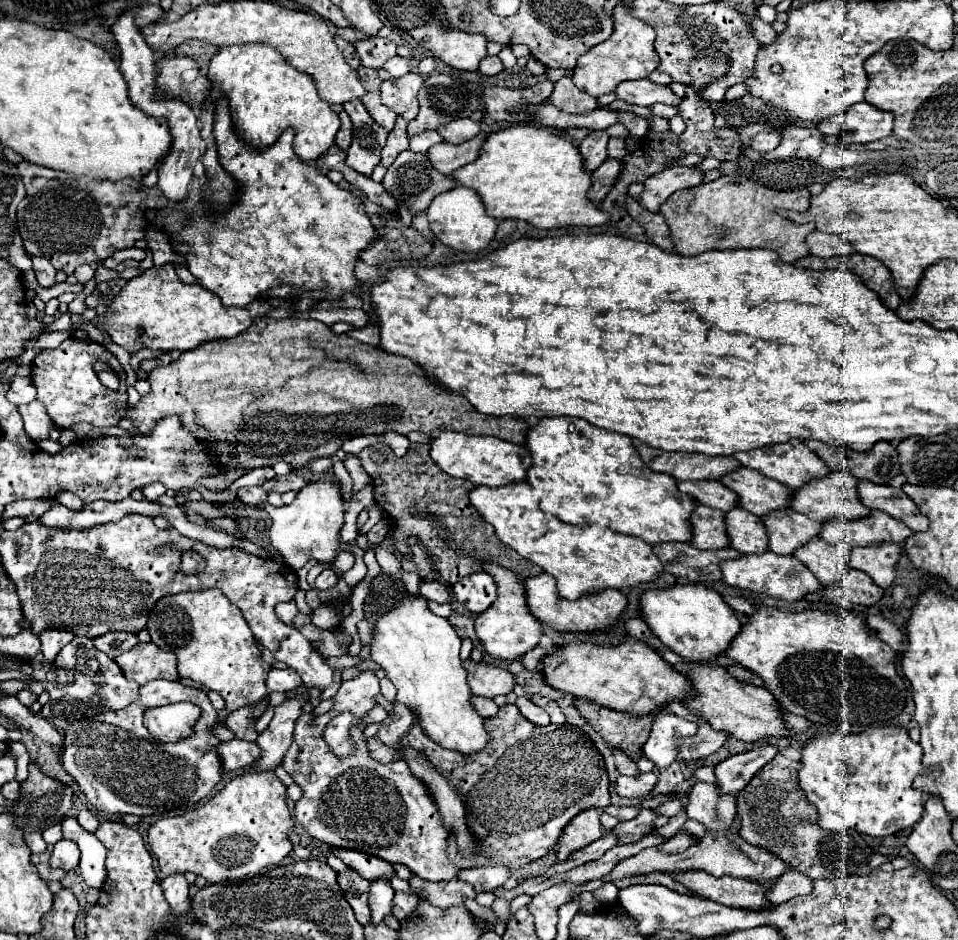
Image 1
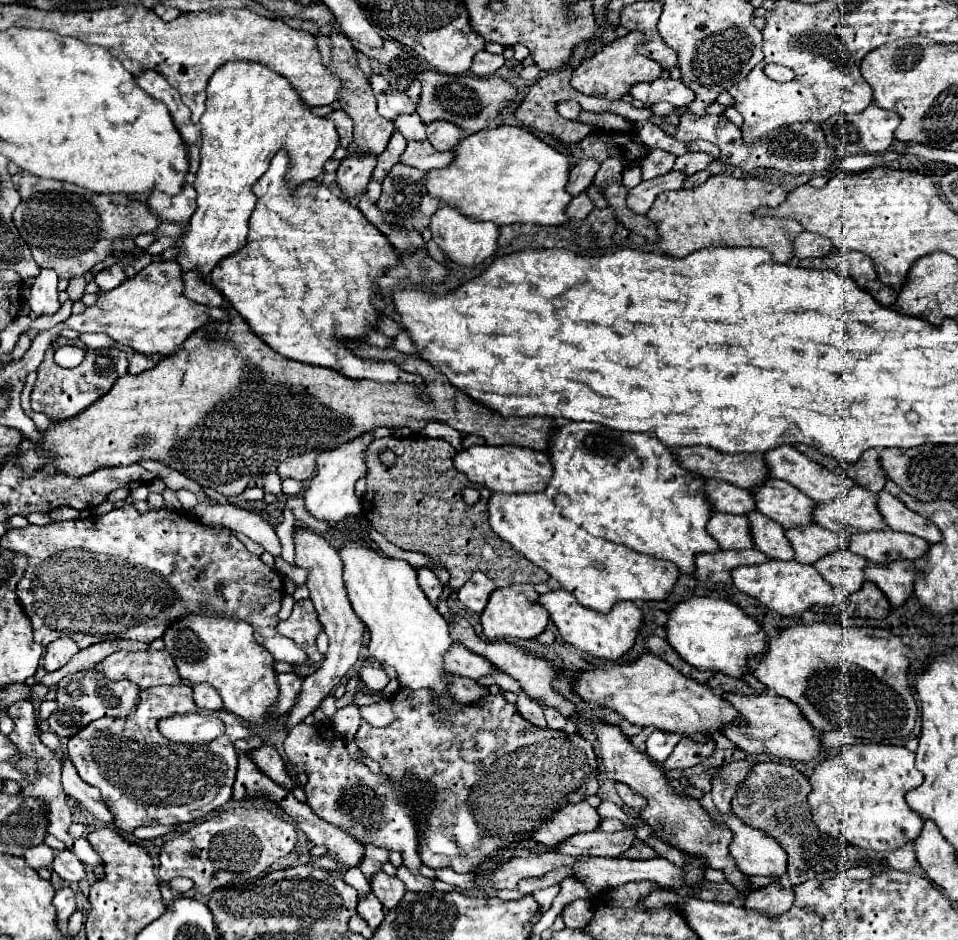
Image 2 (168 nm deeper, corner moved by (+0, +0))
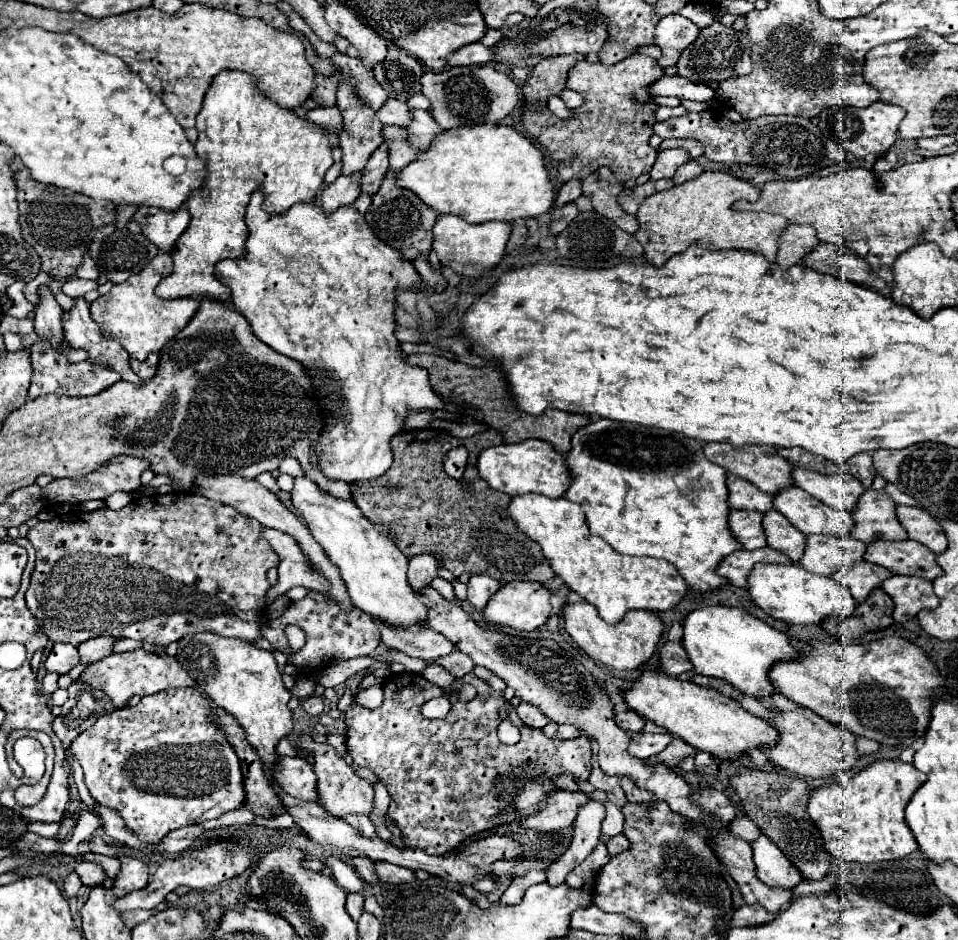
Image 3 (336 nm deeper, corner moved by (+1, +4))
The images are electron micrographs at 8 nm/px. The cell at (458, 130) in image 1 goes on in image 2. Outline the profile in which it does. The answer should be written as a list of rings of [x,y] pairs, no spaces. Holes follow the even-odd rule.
[[[436,121],[436,123],[428,123],[426,125],[426,135],[428,135],[428,141],[438,151],[452,151],[466,133],[454,123]]]

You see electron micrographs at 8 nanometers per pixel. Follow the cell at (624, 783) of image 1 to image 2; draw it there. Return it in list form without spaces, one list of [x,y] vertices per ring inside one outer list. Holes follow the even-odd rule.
[[[616,783],[616,791],[618,791],[620,799],[622,799],[630,809],[642,809],[642,807],[646,807],[646,797],[642,797],[638,791],[630,789],[628,785]]]

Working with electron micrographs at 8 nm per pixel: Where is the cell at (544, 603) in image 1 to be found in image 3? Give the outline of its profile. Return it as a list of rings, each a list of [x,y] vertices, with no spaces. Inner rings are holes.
[[[567,603],[563,609],[563,619],[565,619],[565,629],[573,637],[573,641],[595,661],[619,669],[619,671],[633,671],[647,663],[655,647],[661,639],[663,633],[663,623],[659,615],[651,611],[631,611],[619,625],[609,625],[605,623],[597,609],[589,603]]]

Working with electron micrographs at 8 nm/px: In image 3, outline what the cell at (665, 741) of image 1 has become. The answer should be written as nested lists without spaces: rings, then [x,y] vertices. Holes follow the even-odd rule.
[[[631,733],[631,743],[629,743],[629,753],[639,759],[647,759],[651,755],[661,753],[667,743],[671,741],[669,733],[663,735],[649,735],[649,733]]]

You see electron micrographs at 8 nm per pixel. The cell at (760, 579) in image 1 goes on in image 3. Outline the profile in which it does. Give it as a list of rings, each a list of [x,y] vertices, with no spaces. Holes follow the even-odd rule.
[[[755,565],[749,577],[749,593],[767,615],[789,625],[819,625],[827,617],[839,617],[847,621],[857,607],[851,593],[833,577],[819,577],[805,571],[801,565]]]

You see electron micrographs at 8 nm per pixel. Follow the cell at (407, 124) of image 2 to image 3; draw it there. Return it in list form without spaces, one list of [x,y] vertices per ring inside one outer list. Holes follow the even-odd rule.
[[[389,99],[383,103],[383,107],[377,111],[377,119],[381,123],[389,123],[389,125],[397,125],[397,127],[407,127],[411,123],[407,103],[395,101],[395,99]]]

